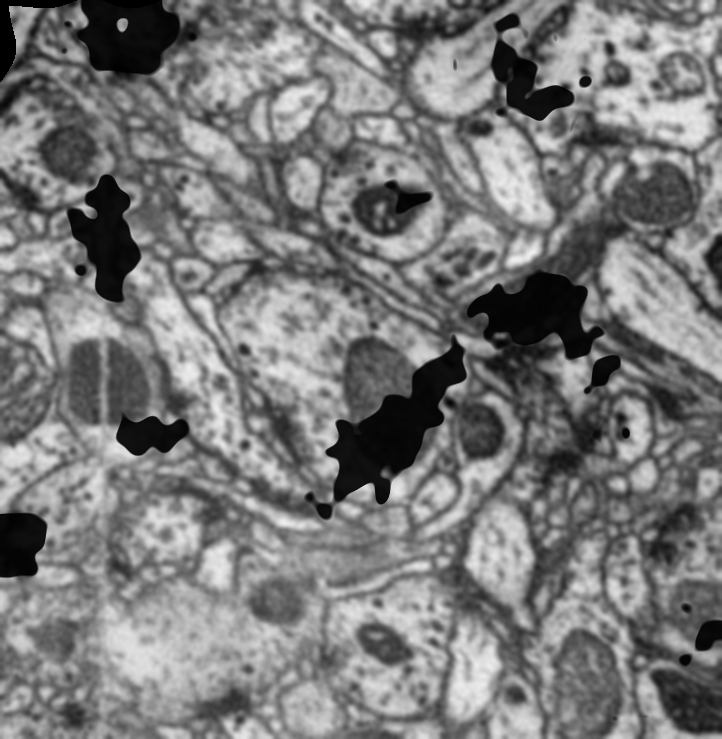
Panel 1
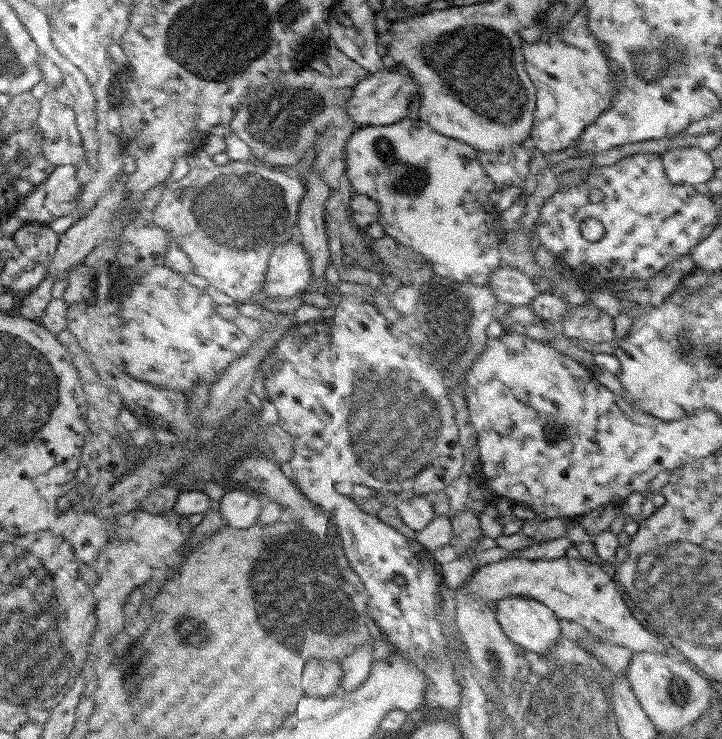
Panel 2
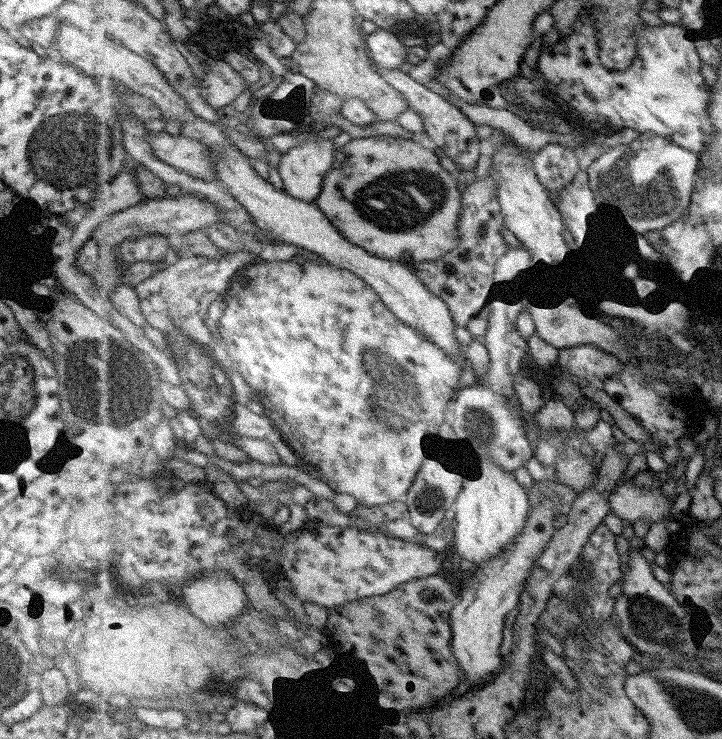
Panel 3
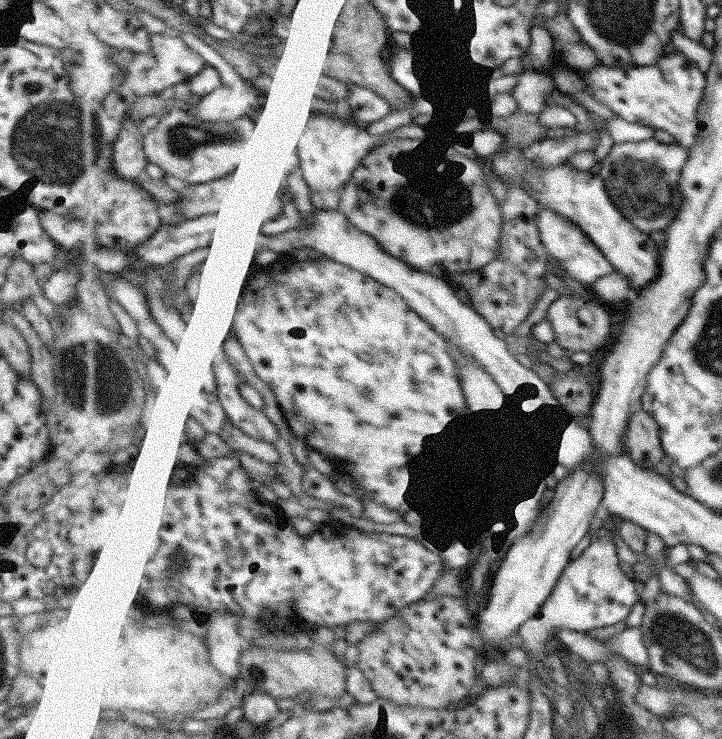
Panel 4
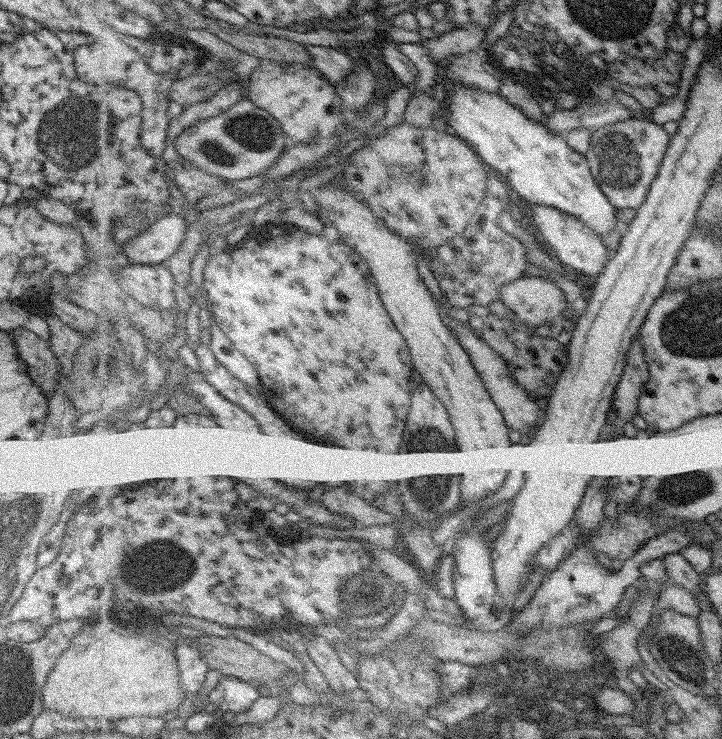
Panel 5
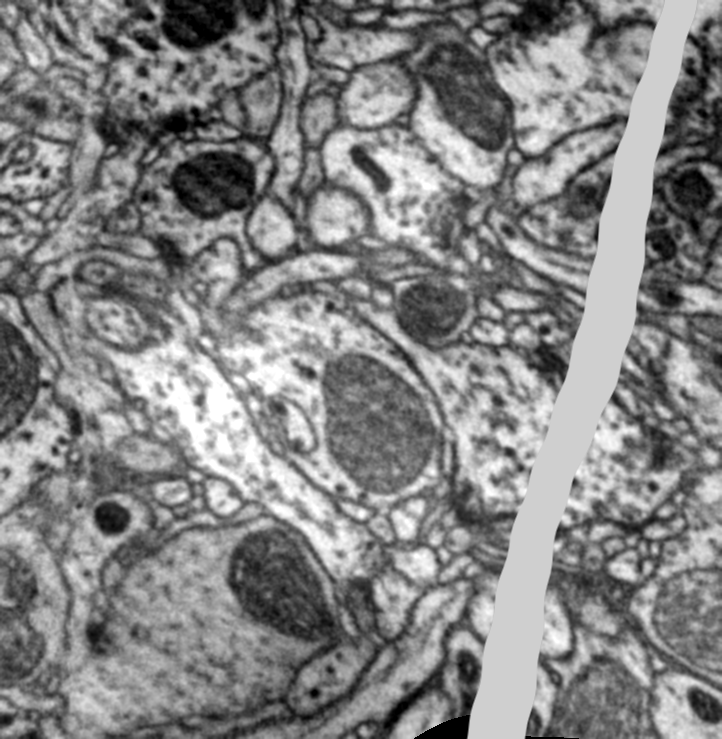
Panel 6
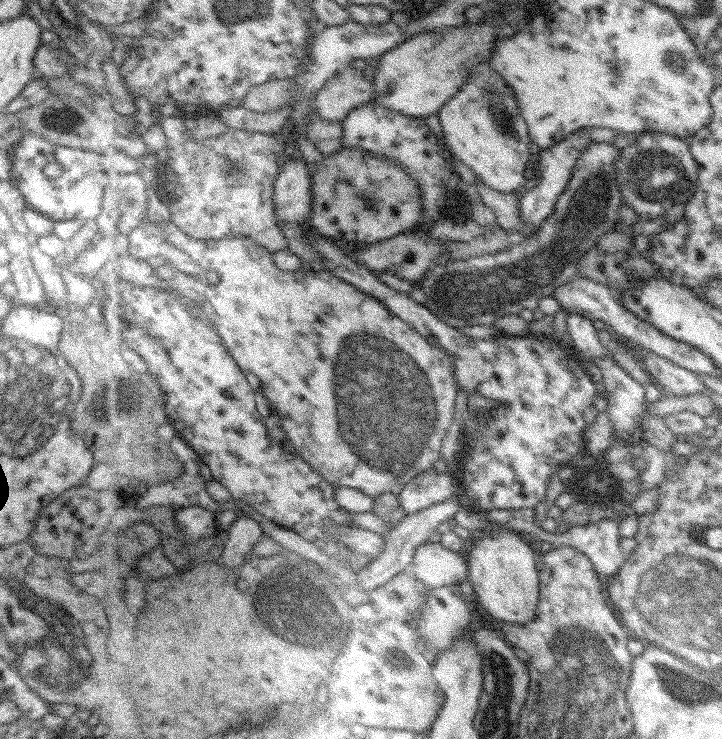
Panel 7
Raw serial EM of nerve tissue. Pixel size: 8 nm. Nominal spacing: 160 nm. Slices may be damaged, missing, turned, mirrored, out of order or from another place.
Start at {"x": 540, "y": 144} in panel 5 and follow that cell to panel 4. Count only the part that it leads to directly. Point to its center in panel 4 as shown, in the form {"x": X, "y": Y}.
{"x": 584, "y": 197}

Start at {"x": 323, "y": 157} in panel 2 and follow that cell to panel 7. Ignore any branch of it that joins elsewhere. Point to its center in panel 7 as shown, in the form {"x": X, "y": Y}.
{"x": 348, "y": 91}

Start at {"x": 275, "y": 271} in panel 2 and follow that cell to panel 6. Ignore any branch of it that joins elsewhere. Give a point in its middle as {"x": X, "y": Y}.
{"x": 271, "y": 227}

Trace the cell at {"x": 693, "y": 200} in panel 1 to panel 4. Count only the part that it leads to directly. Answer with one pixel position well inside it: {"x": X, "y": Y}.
{"x": 643, "y": 179}

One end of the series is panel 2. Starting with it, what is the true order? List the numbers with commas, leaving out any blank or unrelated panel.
2, 6, 7, 1, 3, 4, 5

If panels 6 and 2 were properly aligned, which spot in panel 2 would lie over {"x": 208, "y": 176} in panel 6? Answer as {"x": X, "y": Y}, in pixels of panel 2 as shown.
{"x": 232, "y": 197}

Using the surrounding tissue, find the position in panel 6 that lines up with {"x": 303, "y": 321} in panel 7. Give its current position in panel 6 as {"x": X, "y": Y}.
{"x": 288, "y": 329}

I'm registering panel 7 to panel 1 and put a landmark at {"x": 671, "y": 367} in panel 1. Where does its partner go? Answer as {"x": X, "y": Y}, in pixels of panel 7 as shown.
{"x": 662, "y": 353}

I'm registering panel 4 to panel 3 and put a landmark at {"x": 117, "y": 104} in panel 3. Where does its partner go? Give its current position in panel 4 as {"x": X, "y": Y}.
{"x": 100, "y": 98}

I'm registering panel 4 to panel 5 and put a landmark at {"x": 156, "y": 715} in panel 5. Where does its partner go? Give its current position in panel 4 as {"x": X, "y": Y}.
{"x": 180, "y": 716}

